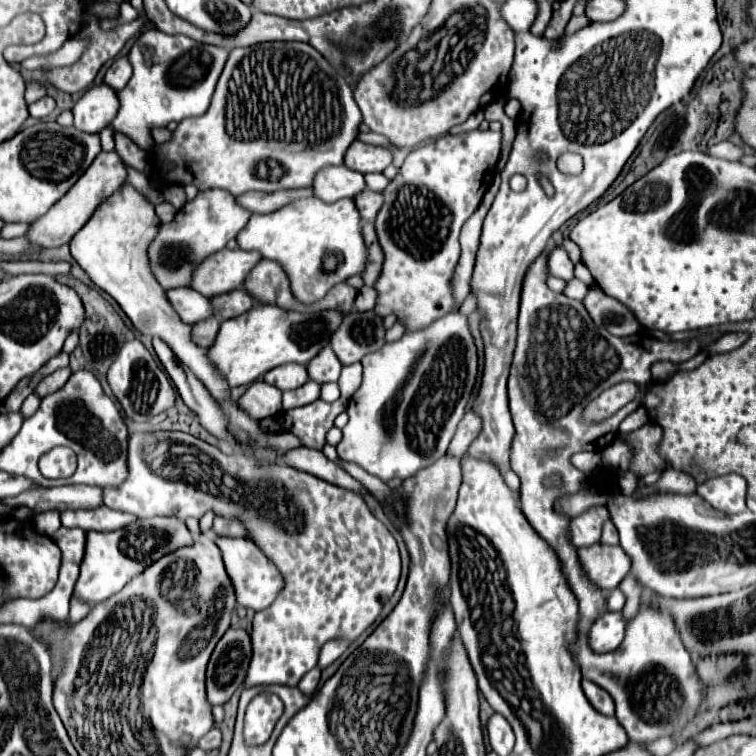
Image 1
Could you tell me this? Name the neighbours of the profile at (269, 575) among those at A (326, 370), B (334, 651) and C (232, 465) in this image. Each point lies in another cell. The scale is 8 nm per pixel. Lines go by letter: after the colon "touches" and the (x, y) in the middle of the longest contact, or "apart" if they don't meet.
A: apart
B: apart
C: touches (275, 567)

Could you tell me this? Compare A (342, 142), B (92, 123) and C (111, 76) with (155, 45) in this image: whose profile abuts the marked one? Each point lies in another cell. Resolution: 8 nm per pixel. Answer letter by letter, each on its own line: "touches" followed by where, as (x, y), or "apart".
A: touches (212, 95)
B: touches (118, 107)
C: touches (131, 74)

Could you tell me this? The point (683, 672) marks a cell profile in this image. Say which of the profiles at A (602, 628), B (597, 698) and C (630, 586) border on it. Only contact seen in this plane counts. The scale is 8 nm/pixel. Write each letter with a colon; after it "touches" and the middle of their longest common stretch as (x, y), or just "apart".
A: touches (590, 644)
B: touches (605, 691)
C: touches (637, 610)

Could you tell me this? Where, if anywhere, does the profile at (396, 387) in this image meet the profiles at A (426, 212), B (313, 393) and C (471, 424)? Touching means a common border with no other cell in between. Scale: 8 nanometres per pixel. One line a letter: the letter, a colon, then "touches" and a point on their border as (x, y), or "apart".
A: touches (432, 321)
B: apart
C: touches (455, 431)

